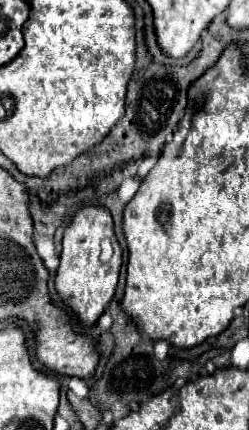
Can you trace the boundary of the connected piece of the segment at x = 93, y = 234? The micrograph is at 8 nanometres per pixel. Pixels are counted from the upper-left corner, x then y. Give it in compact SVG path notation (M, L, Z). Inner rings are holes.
M104 206L80 208L64 230L60 266L56 274L56 290L84 324L94 324L106 310L108 302L115 294L120 266L122 248L114 234L114 220L110 210Z

